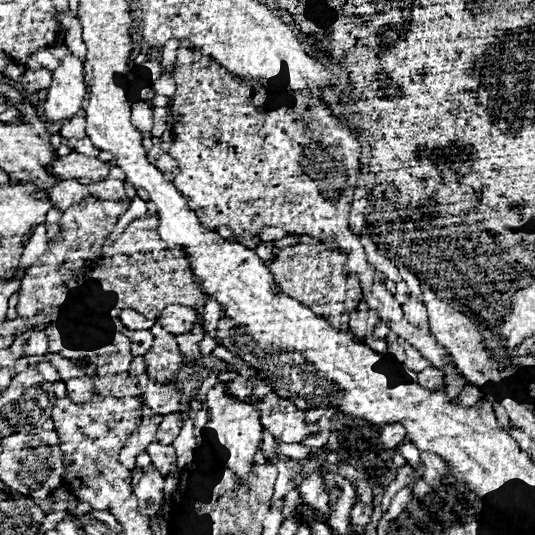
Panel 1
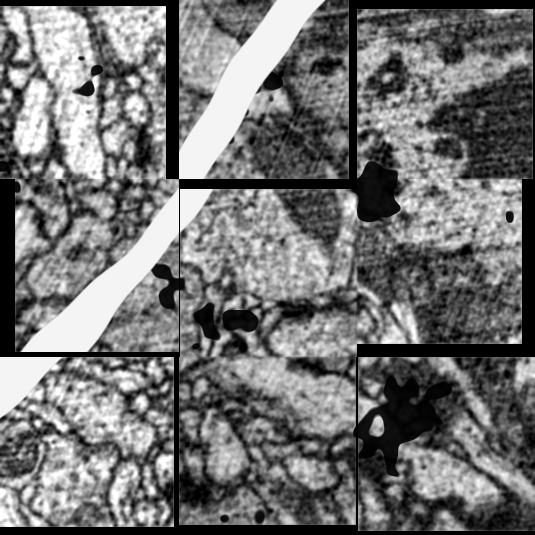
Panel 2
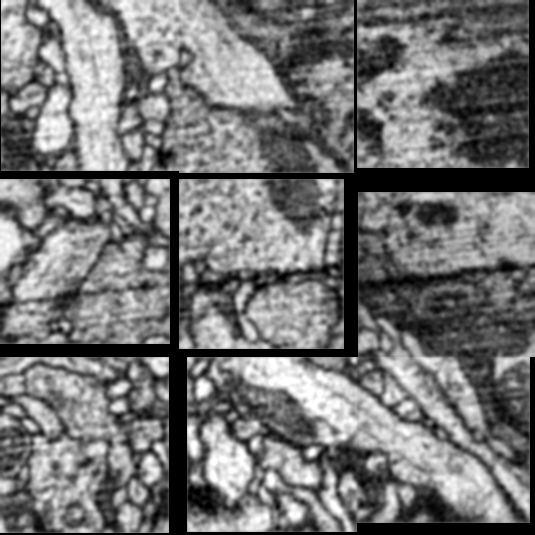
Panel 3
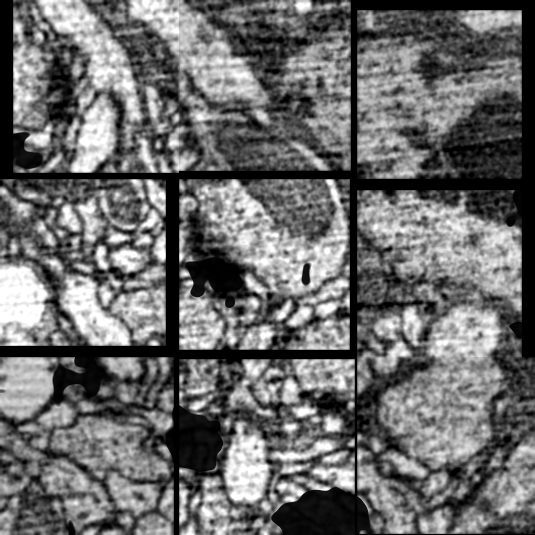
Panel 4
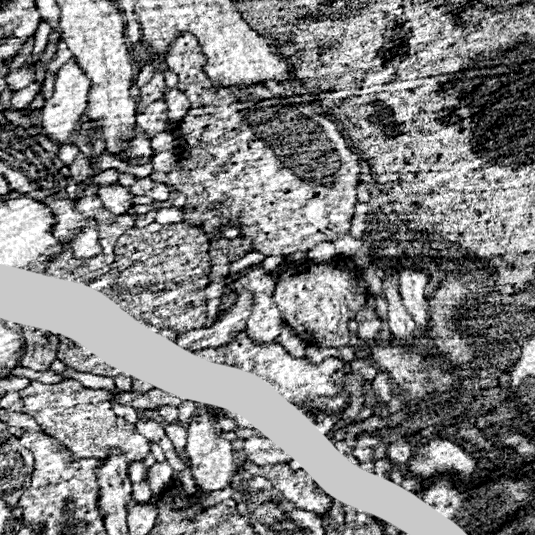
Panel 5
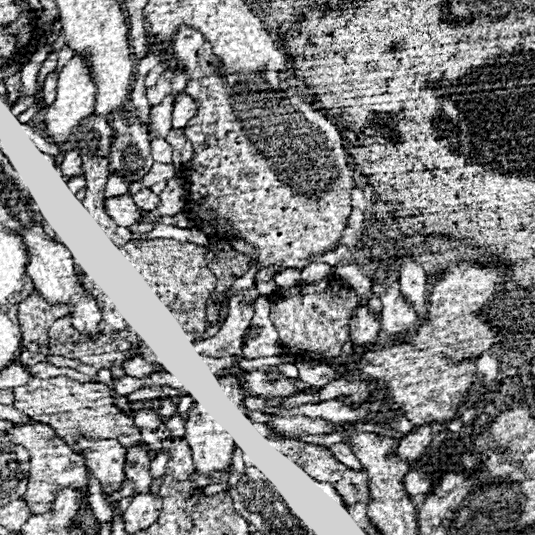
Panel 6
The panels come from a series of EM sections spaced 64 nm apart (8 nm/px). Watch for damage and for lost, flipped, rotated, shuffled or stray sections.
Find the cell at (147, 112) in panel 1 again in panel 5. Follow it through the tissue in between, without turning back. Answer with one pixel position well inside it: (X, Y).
(154, 120)

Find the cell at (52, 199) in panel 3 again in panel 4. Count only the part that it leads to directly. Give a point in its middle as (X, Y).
(130, 261)

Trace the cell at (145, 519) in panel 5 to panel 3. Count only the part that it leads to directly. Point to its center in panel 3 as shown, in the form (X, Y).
(129, 517)

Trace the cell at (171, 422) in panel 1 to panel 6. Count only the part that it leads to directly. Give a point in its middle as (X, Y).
(159, 463)

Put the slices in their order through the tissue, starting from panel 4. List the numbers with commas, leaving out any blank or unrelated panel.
4, 6, 5, 2, 3, 1

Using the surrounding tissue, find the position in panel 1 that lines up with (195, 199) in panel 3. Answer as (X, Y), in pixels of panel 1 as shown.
(221, 162)

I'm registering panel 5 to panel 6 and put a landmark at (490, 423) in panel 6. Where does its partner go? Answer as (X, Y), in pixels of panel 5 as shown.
(479, 427)

